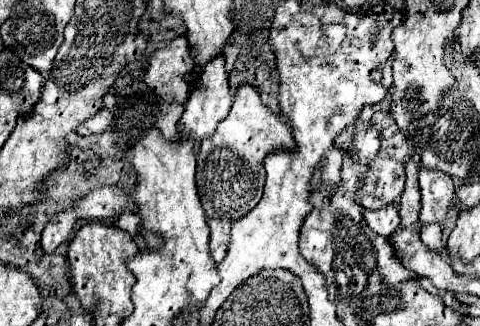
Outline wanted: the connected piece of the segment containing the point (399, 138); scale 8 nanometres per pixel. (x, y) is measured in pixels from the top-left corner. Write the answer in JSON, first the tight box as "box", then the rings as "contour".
{"box":[357,119,411,209],"contour":[[[391,119],[391,125],[387,125],[387,121],[383,121],[383,125],[379,125],[379,133],[381,133],[381,149],[377,153],[377,157],[373,159],[373,163],[369,163],[369,173],[361,183],[359,195],[357,195],[357,203],[361,203],[365,209],[381,209],[389,203],[393,203],[405,185],[405,157],[411,157],[405,145],[405,133],[399,131],[397,123]]]}

